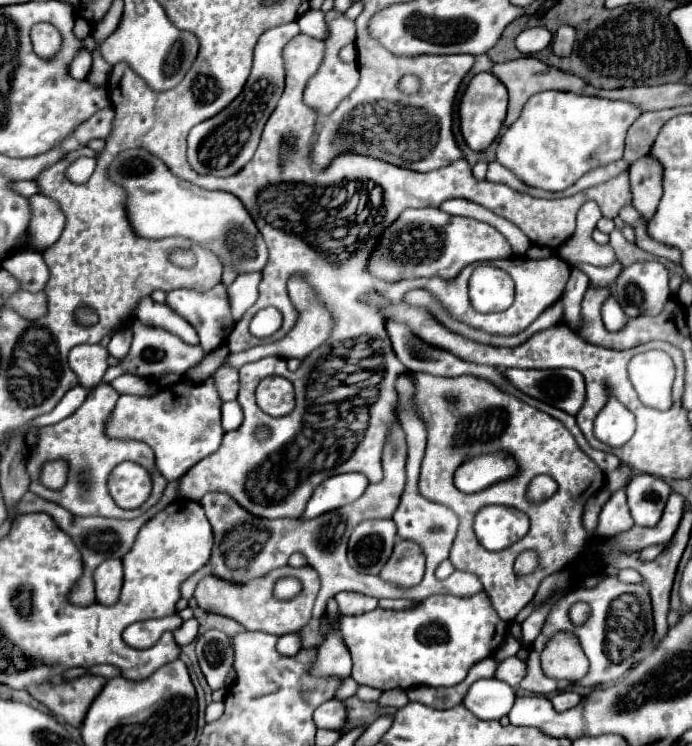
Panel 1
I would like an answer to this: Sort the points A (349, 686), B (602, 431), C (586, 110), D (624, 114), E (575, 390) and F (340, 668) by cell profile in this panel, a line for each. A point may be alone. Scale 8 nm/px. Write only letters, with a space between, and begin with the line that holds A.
A
B
C D
E
F

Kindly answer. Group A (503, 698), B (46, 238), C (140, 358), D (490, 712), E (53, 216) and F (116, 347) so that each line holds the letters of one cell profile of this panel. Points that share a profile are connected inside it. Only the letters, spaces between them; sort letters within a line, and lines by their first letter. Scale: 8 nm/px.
A D
B E
C
F

